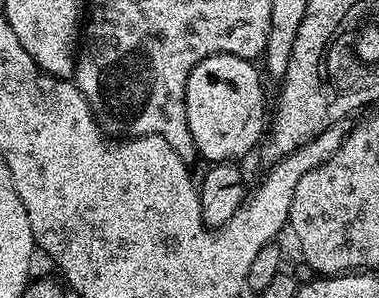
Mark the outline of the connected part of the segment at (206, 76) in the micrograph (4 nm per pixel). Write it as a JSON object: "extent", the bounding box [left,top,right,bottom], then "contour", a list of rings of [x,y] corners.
{"extent":[186,55,268,165],"contour":[[[213,55],[208,57],[204,61],[200,61],[200,65],[196,65],[192,69],[192,73],[188,77],[188,85],[186,86],[186,116],[188,117],[188,129],[192,133],[192,141],[196,145],[199,156],[207,164],[213,165],[216,163],[229,163],[231,161],[241,160],[241,155],[246,155],[250,150],[257,148],[259,146],[260,140],[264,135],[264,128],[268,123],[268,103],[266,107],[266,91],[262,88],[263,76],[260,74],[258,76],[258,71],[254,68],[255,64],[249,59],[241,59],[235,55]]]}

